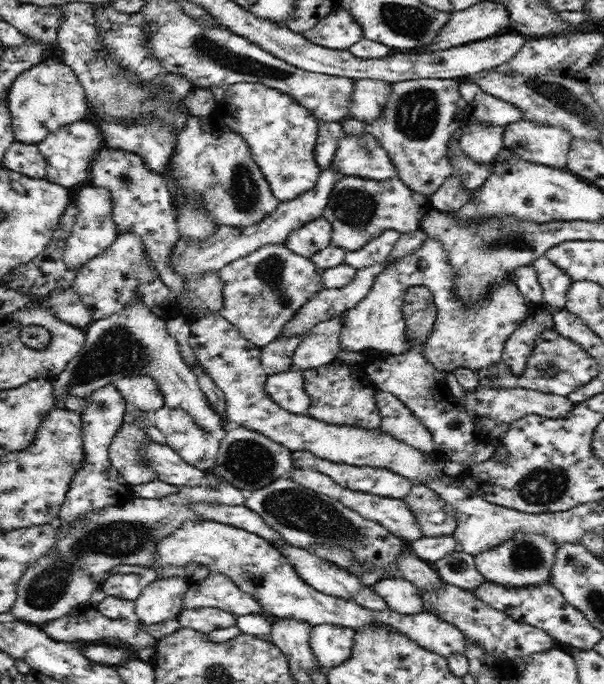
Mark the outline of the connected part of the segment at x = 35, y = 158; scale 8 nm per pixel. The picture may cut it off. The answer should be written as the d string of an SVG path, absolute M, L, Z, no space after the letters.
M14 141L5 152L1 164L16 172L28 174L32 178L45 176L46 161L37 143Z

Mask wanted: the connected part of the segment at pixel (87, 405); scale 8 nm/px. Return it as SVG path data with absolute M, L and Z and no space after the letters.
M114 383L91 390L83 397L84 402L79 410L82 427L82 458L72 473L59 515L59 518L66 521L71 521L96 507L118 505L131 498L129 484L117 473L109 459L109 447L116 429L123 423L127 400Z

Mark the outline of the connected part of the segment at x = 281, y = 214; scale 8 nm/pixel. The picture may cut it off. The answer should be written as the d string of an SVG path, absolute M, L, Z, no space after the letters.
M331 168L323 170L318 175L316 184L306 192L300 193L296 198L287 201L280 201L279 205L261 218L258 222L246 226L232 226L221 224L209 242L204 245L189 245L180 240L176 244L175 265L186 278L192 273L208 269L221 269L224 265L230 264L240 257L248 256L262 246L271 244L282 244L288 233L299 229L307 222L323 216L323 210L328 202L333 182L338 174Z

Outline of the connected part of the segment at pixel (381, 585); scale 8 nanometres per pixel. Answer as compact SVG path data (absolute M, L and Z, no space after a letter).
M402 576L384 578L374 588L394 612L414 616L427 610L423 592Z

